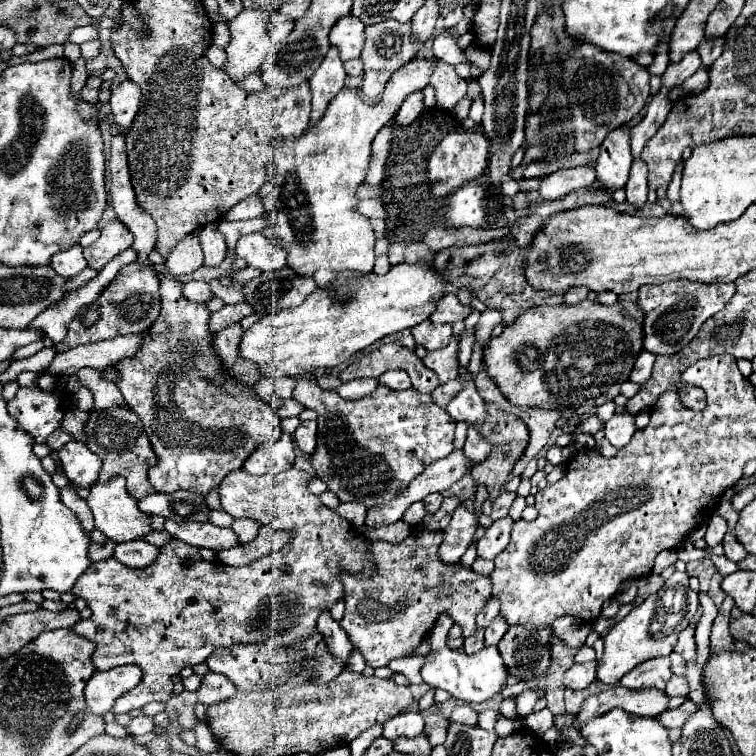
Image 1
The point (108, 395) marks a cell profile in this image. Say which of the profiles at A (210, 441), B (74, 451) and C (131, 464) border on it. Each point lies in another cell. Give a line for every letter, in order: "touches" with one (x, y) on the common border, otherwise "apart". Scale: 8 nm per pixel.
A: touches (121, 394)
B: apart
C: touches (109, 407)

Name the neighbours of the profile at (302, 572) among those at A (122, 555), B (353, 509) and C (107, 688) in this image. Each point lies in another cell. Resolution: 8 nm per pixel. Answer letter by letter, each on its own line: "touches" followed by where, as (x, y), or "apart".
A: touches (136, 568)
B: touches (344, 519)
C: touches (133, 687)

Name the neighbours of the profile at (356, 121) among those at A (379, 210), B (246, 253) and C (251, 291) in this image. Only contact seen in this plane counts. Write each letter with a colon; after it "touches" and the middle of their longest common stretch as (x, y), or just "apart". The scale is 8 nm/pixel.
A: touches (360, 213)
B: touches (283, 248)
C: touches (303, 275)

